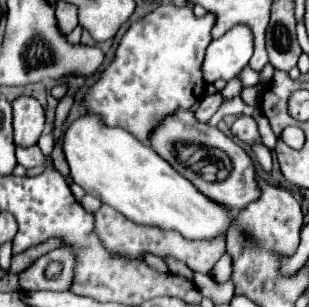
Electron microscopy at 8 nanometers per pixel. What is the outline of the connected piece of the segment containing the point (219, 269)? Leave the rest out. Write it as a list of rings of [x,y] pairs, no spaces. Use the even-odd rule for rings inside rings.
[[[225,254],[211,270],[209,270],[209,278],[217,284],[223,284],[231,278],[231,260],[229,260],[229,254]]]

